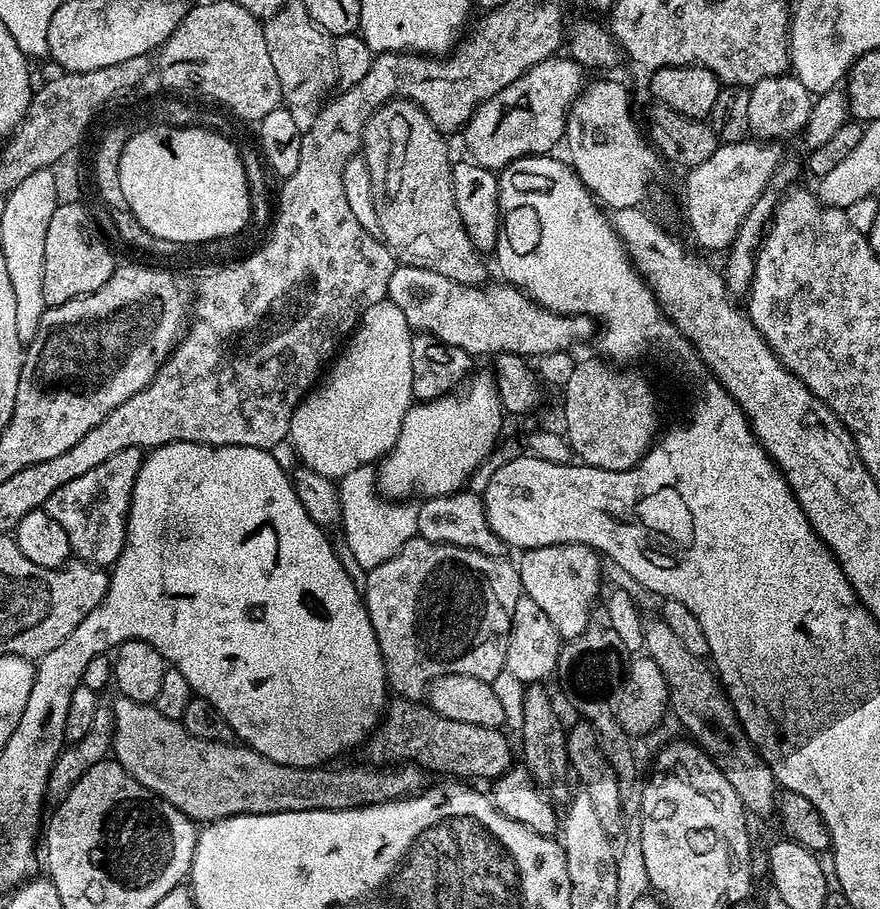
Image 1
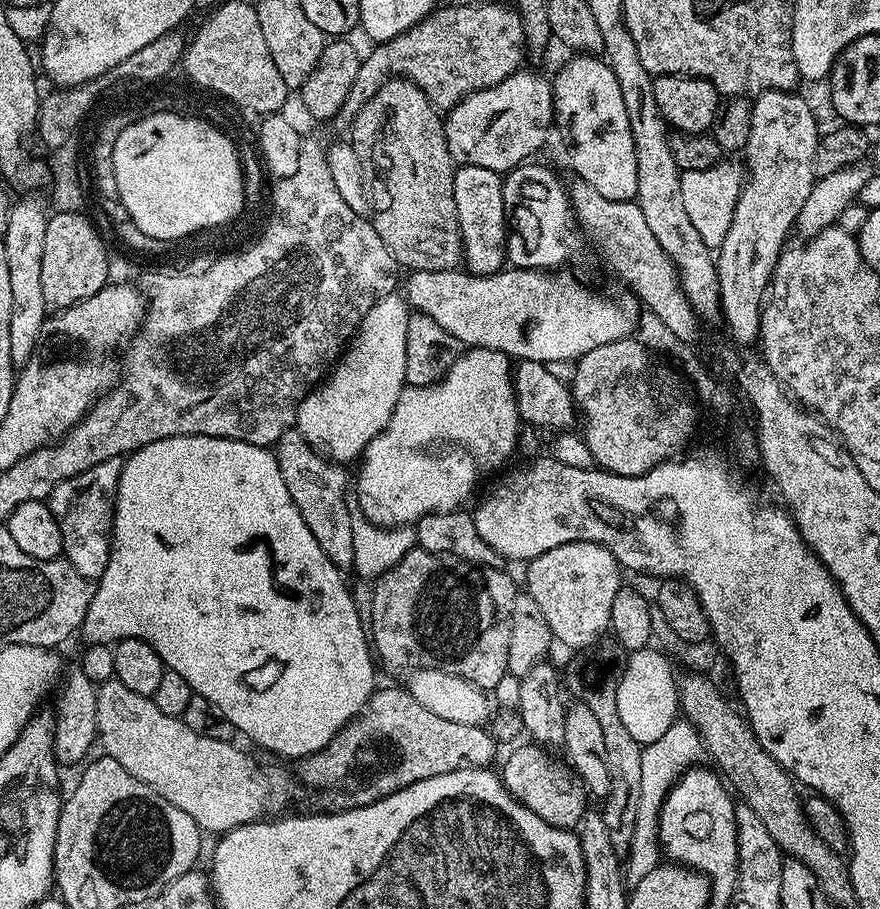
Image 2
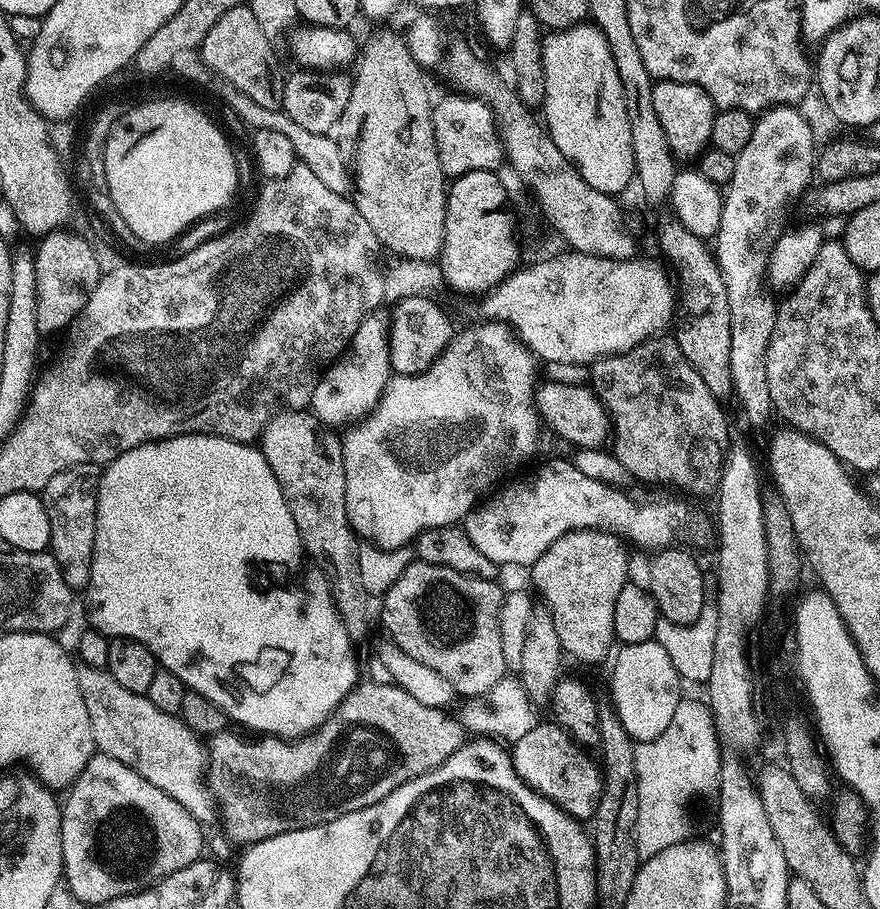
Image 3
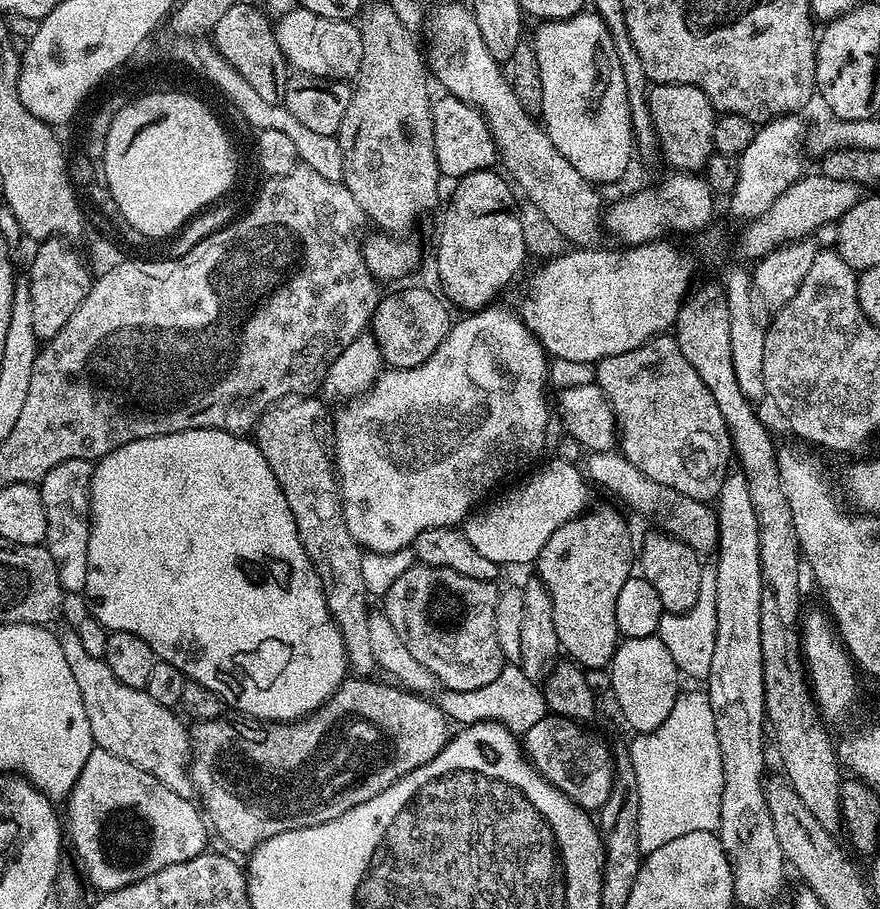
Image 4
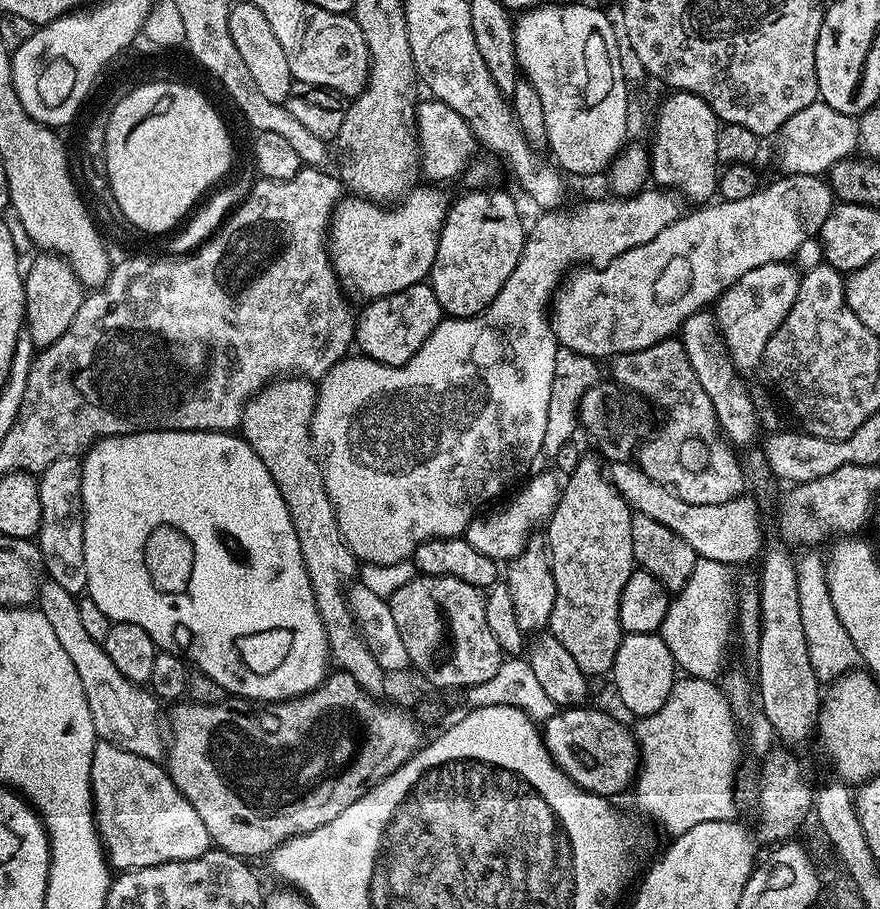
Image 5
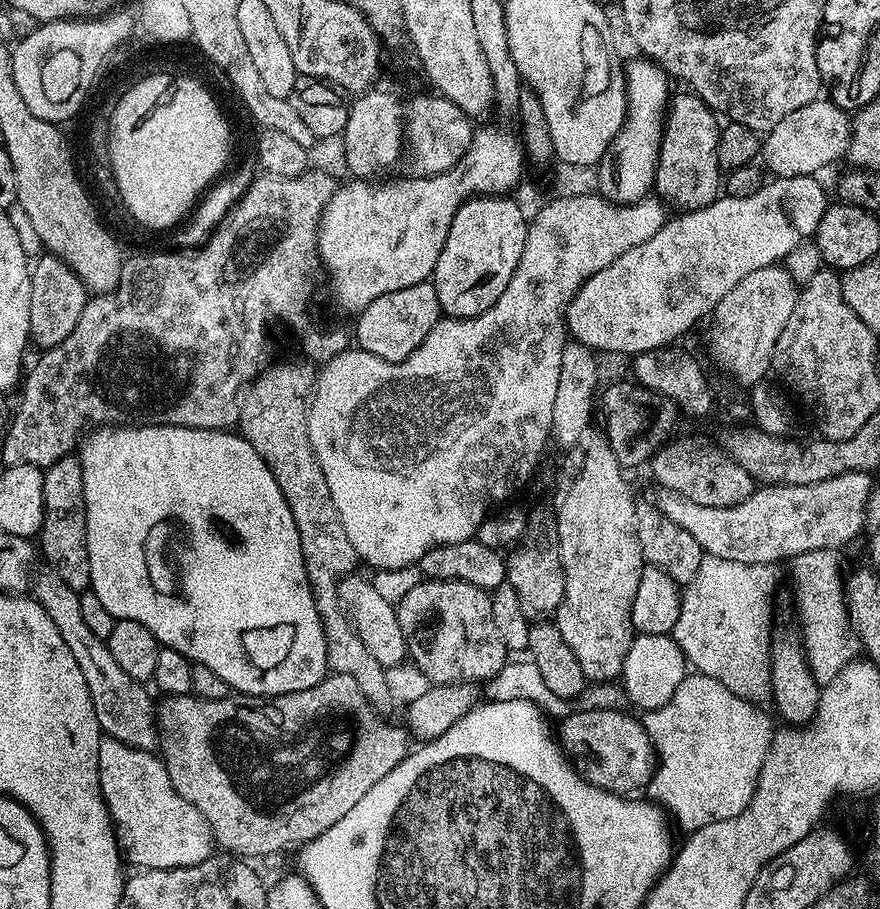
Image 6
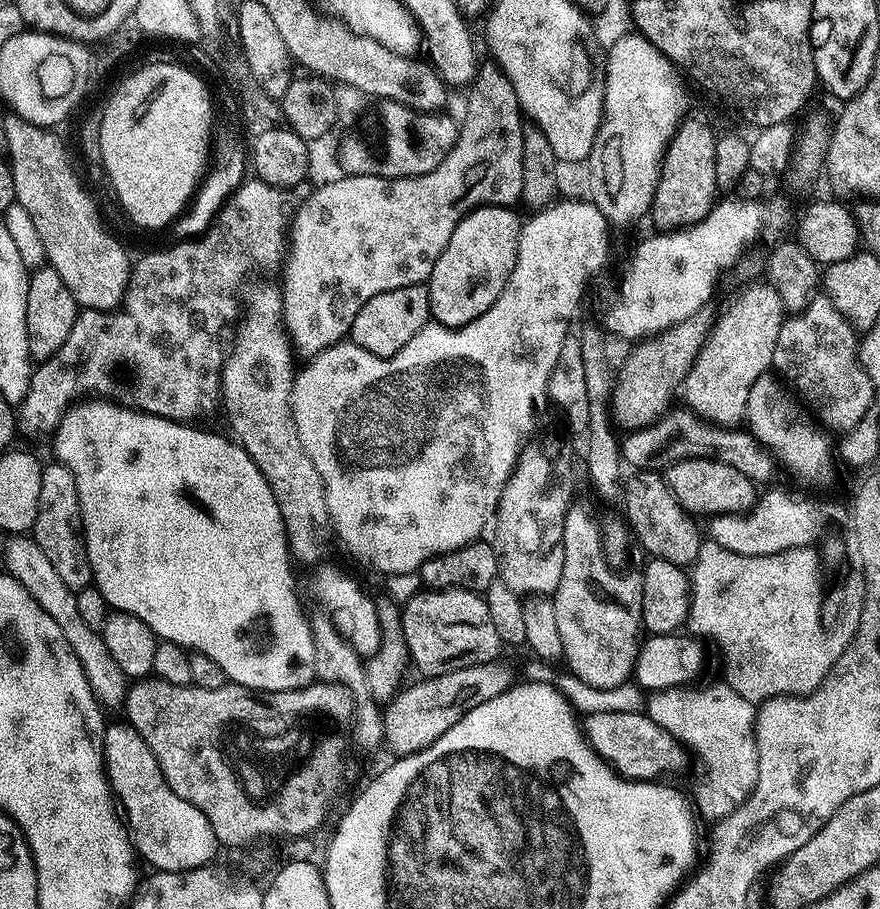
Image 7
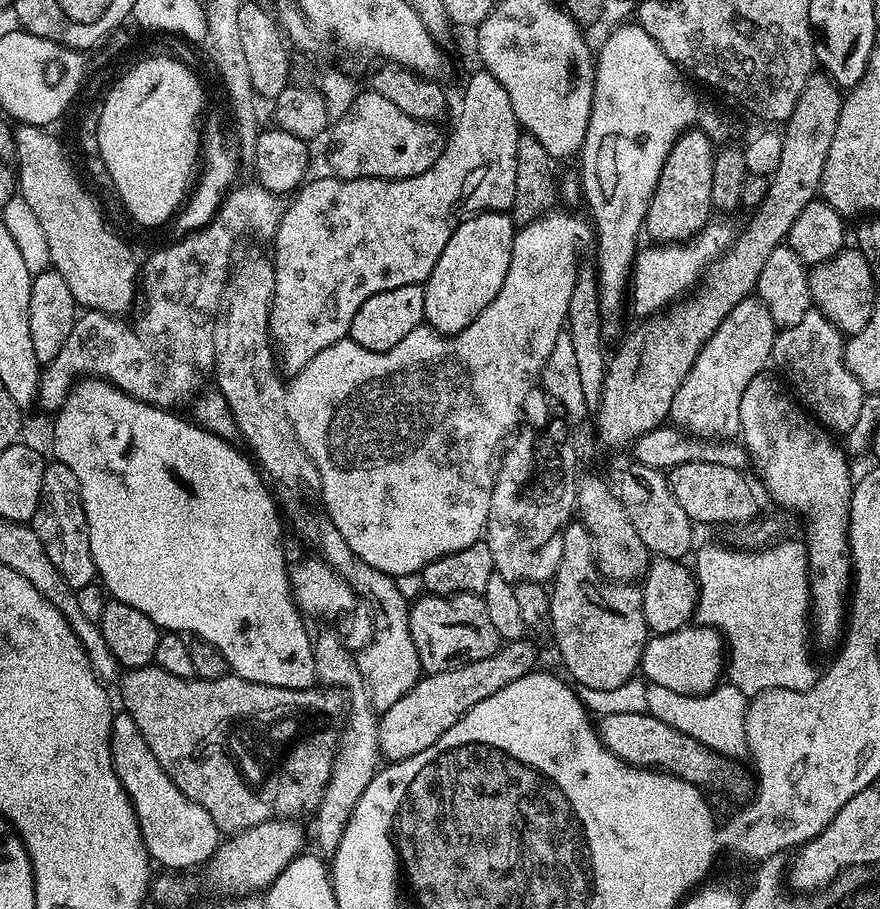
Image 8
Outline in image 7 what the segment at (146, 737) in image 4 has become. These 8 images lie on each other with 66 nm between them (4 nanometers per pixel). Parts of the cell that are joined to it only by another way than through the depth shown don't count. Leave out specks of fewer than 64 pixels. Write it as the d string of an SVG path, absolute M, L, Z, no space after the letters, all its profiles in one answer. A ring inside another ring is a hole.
M16 534L9 540L12 541L8 544L7 571L31 594L34 602L38 602L38 606L42 606L42 610L46 610L46 614L50 614L50 618L54 618L54 622L58 622L58 630L62 630L62 634L66 634L66 642L70 642L70 650L74 650L101 709L123 709L130 687L129 677L124 675L118 662L114 662L110 650L106 650L103 635L90 630L90 626L86 626L86 622L82 619L82 614L78 614L76 592L68 588L66 582L62 582L58 570L54 570L54 562L50 562L50 558L46 558L46 554L42 554L35 539L24 534Z

